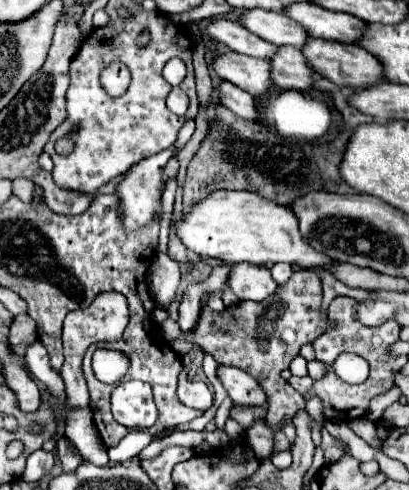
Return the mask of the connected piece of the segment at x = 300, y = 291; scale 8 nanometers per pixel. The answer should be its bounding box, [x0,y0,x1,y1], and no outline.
[160,270,331,432]

